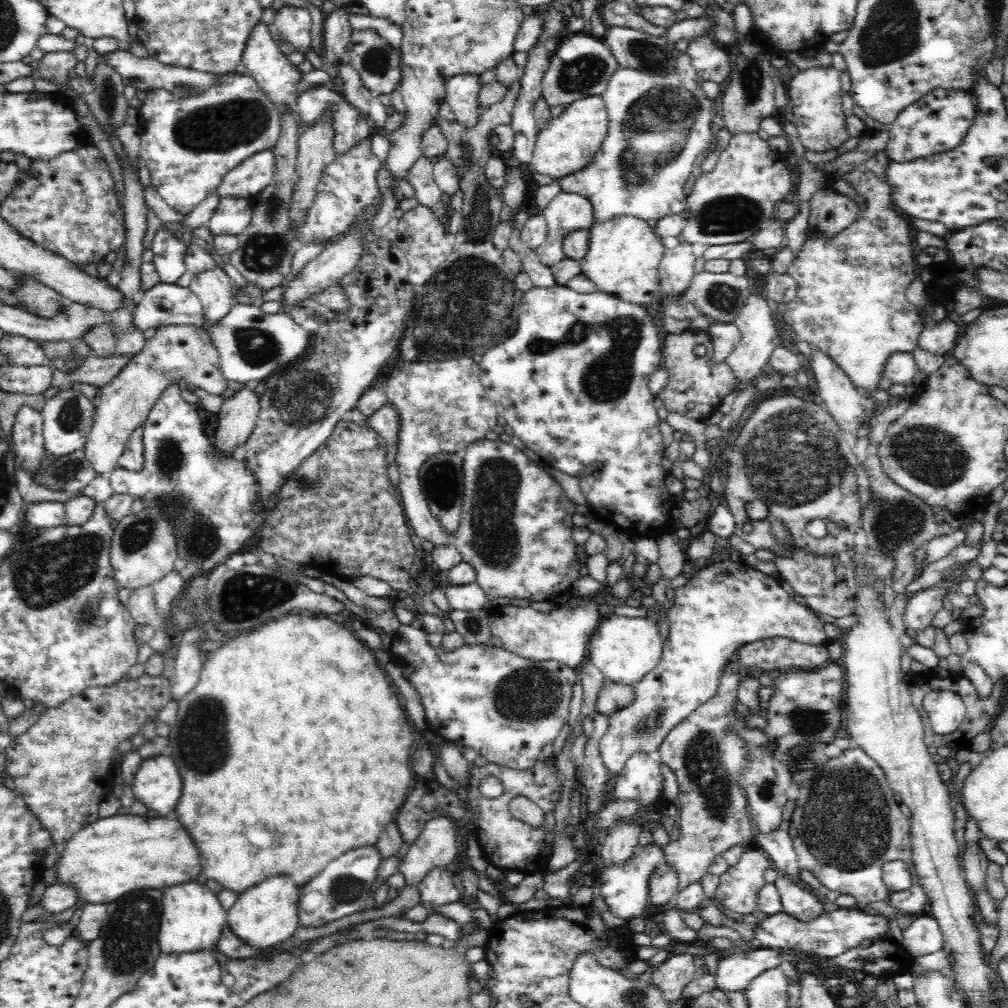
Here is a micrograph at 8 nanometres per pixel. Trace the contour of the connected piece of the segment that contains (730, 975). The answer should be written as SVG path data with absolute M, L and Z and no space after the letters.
M752 948L721 958L715 973L716 986L724 992L740 992L766 970L779 967L777 949Z

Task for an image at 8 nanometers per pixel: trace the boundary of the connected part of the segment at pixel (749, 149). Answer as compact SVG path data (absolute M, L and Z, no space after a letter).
M757 132L731 134L726 148L720 152L713 170L700 172L687 188L686 211L690 213L686 226L681 231L682 240L691 246L702 243L709 246L722 246L745 242L752 239L768 222L775 219L777 204L785 201L792 190L790 170L784 165L783 154L774 150Z

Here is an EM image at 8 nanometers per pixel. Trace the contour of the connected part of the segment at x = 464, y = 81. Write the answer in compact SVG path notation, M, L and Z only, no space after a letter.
M459 74L446 82L444 101L464 128L474 128L480 118L482 108L478 103L478 92L482 85L478 78L474 74Z

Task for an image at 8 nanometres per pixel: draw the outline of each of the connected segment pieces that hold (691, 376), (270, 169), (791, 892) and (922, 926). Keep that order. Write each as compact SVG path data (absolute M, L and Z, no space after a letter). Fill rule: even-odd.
M686 329L680 334L668 333L664 340L661 366L667 370L668 384L655 396L659 396L668 412L688 416L692 420L706 421L713 413L718 412L722 399L736 387L736 375L726 361L714 363L711 367L708 362L713 360L713 345L708 331ZM697 345L706 347L706 355L702 358L694 354ZM694 402L694 409L689 410L688 404Z
M271 150L252 154L244 158L238 166L228 170L216 191L221 198L253 200L272 182L275 168L275 156Z
M780 873L774 885L780 893L783 911L788 915L806 922L825 912L821 899L805 885L798 884L784 875L781 876Z
M920 914L912 917L912 923L903 930L903 940L899 946L908 958L932 954L942 949L943 935L937 920Z

